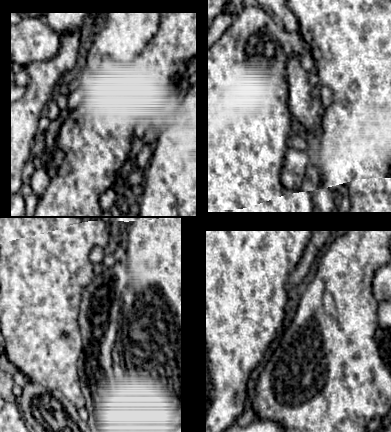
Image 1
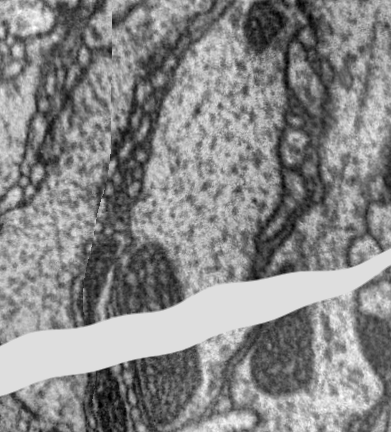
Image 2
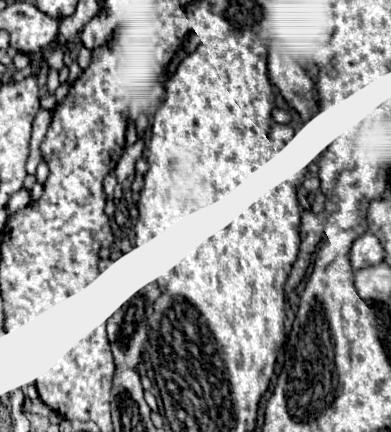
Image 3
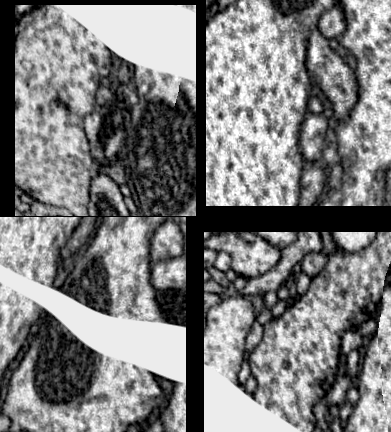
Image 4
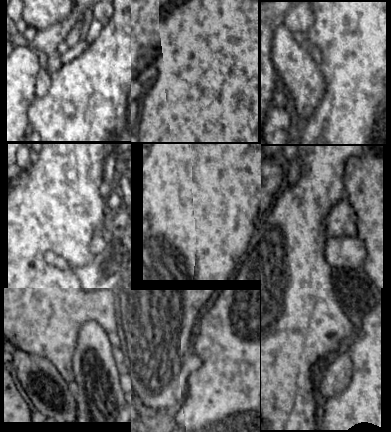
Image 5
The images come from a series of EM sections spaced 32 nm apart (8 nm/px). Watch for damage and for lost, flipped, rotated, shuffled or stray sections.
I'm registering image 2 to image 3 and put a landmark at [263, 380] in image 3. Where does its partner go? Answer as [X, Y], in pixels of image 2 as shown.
[231, 346]

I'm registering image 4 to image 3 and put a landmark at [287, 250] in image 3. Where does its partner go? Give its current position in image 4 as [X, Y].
[287, 200]

